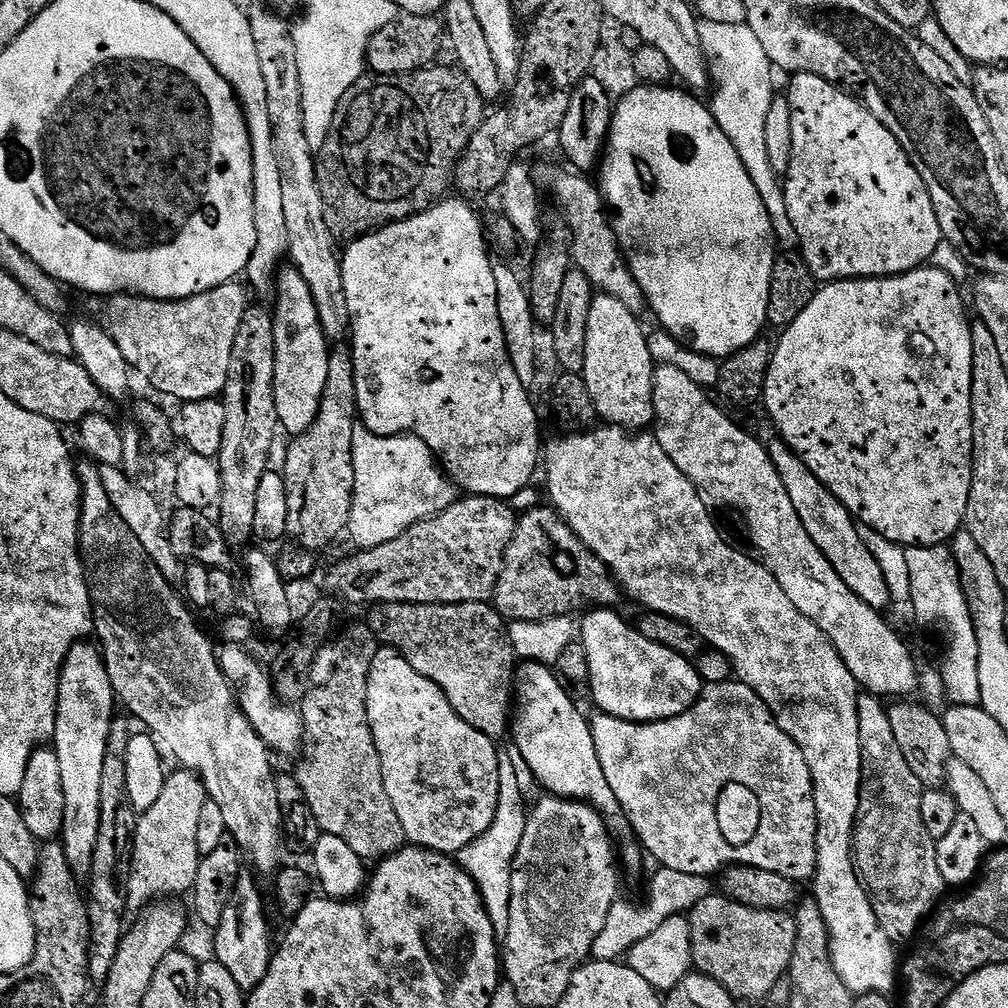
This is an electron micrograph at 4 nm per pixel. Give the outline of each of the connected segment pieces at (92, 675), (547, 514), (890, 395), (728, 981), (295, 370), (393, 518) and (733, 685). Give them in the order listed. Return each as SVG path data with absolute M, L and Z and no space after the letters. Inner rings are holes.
M81 642L66 654L64 668L60 671L58 686L58 710L56 711L56 735L54 747L58 754L58 767L62 770L62 794L66 794L64 825L59 839L64 845L64 853L78 878L86 878L92 872L94 846L98 846L98 822L102 810L102 762L106 758L108 735L112 729L114 713L118 708L116 692L110 682L110 674L104 665L101 649L95 643Z
M541 506L523 513L517 519L516 529L512 535L512 540L508 544L508 549L504 555L504 565L500 571L500 577L496 583L496 595L494 597L495 609L504 617L508 622L515 622L518 620L549 620L552 616L572 616L576 614L579 608L583 610L592 610L597 608L612 608L615 605L616 599L621 599L622 589L617 584L616 579L612 576L608 568L596 557L591 550L578 538L578 534L574 534L574 530L570 530L570 526L564 519L561 518L560 513L551 506Z
M931 266L915 268L912 272L904 272L901 276L881 276L870 280L833 280L825 283L816 293L816 297L790 322L790 326L779 333L780 341L775 341L772 349L772 361L768 367L768 373L764 379L764 395L762 397L762 408L768 411L768 416L772 419L772 424L777 428L779 439L787 442L790 450L810 466L810 470L830 489L846 506L846 510L851 514L852 519L872 527L874 531L889 539L890 542L909 548L918 546L934 546L935 544L948 544L957 532L961 531L964 524L964 515L970 502L970 490L972 489L972 367L974 366L974 346L972 345L972 324L968 316L964 313L964 300L960 297L961 289L950 278L950 274L942 274L942 270Z
M713 894L702 898L702 902L698 902L698 906L694 906L692 911L687 913L687 918L693 969L699 975L709 976L714 982L721 984L737 1001L759 1002L766 994L770 994L770 990L779 980L785 979L796 941L796 918L791 911L758 910L742 906L723 894Z
M295 266L281 267L274 285L276 308L272 312L274 322L274 346L276 347L276 365L274 366L274 402L278 410L280 428L289 432L289 437L301 436L315 422L318 406L322 406L322 390L326 390L326 370L328 369L328 353L330 341L322 330L322 322L318 318L318 306L314 302L314 294L310 294L308 279Z
M358 426L354 430L352 457L354 490L346 532L357 549L393 541L410 530L410 526L448 509L458 499L456 486L448 479L430 448L416 436L380 436L369 428Z
M739 682L704 684L700 697L692 703L690 710L686 710L682 715L669 720L655 720L652 724L636 724L632 720L614 718L602 711L597 711L595 715L596 717L594 715L591 717L590 723L594 738L594 750L598 750L598 762L602 762L602 774L606 774L606 782L610 782L610 790L614 790L614 798L618 798L618 802L622 806L624 816L628 819L628 828L631 831L636 831L634 836L640 847L651 859L653 856L657 860L655 863L659 867L682 870L682 874L711 877L734 864L745 864L751 868L774 870L774 874L782 874L782 878L790 878L797 882L811 881L815 877L816 807L812 797L810 766L806 766L806 758L802 758L802 750L798 750L794 738L790 738L790 734L786 734L782 730L782 726L778 726L778 722L772 716L772 711L766 706L766 702L762 702L762 698L758 698L758 694L754 694L754 690L750 690L750 686ZM727 784L741 784L746 786L746 790L754 790L754 794L762 806L762 826L758 826L758 834L754 834L752 842L741 848L730 846L730 842L726 842L726 838L722 838L722 830L718 830L716 803L718 802L718 794Z

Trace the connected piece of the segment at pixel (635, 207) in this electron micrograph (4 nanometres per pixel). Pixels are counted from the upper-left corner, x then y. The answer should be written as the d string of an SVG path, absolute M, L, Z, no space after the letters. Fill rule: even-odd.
M636 86L633 92L626 93L621 100L618 100L612 114L612 128L608 132L602 163L598 168L598 173L600 172L598 187L607 207L614 213L616 240L620 243L620 251L623 252L630 266L630 274L634 274L634 282L642 286L642 294L648 300L651 315L654 314L660 319L659 327L669 332L675 340L687 344L698 354L727 358L761 339L763 332L760 331L768 324L770 274L774 270L778 245L772 235L772 223L770 214L766 214L766 205L763 204L754 182L750 182L750 174L746 174L746 166L742 166L742 158L738 158L738 150L730 146L730 138L722 134L722 126L718 126L718 122L713 118L711 107L705 101L703 104L702 101L687 96L692 94L685 91L683 87L680 87L681 89L672 87Z

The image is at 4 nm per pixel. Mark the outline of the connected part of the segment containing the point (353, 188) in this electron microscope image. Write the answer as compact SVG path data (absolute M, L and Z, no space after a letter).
M436 67L406 72L402 76L365 74L341 98L334 122L319 145L316 166L316 180L320 183L322 206L326 210L326 226L337 241L351 242L387 224L409 220L440 203L447 193L444 191L453 187L457 162L468 149L478 126L486 123L486 101L459 67Z

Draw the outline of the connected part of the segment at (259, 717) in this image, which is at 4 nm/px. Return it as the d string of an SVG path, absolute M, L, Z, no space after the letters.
M225 643L219 649L220 669L233 689L238 690L238 705L244 717L254 726L254 730L273 753L295 757L301 751L304 739L304 724L295 707L289 706L276 696L272 678L267 667L264 668L243 647Z

